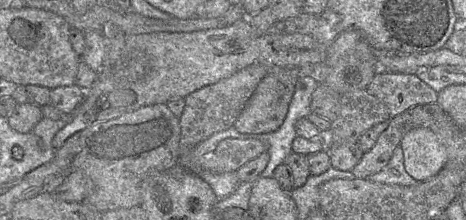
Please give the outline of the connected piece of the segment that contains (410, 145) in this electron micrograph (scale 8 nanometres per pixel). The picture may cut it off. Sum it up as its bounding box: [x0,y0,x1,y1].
[400,127,447,182]

